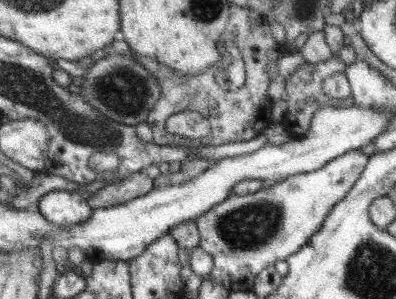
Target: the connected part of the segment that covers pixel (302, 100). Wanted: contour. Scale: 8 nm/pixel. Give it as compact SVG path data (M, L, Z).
M333 56L325 62L311 64L305 62L296 68L295 73L286 78L285 89L289 95L287 103L289 109L282 120L282 126L285 126L289 133L293 136L303 136L309 131L313 116L322 108L322 106L330 105L333 107L351 107L354 105L353 98L347 99L328 99L323 92L323 82L333 74L345 72L348 64L345 64L338 56Z

